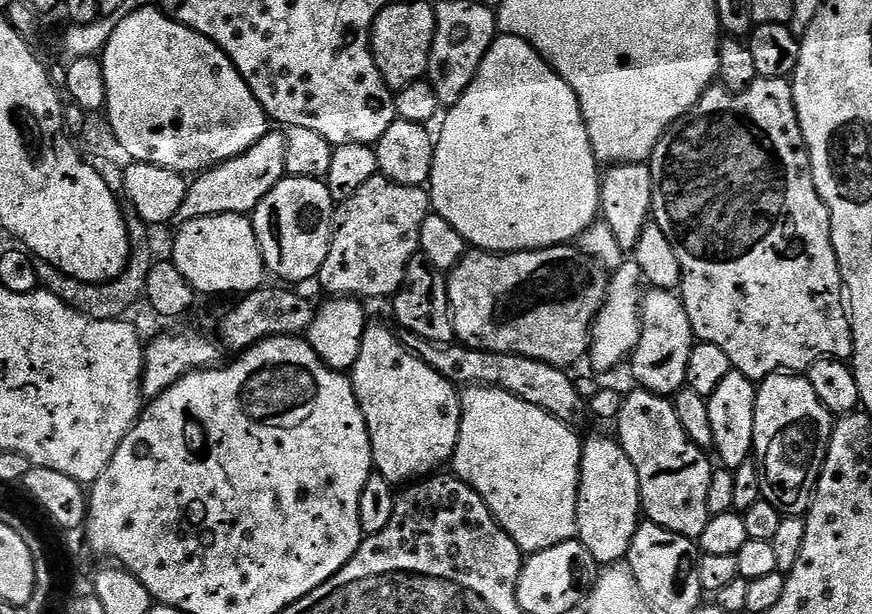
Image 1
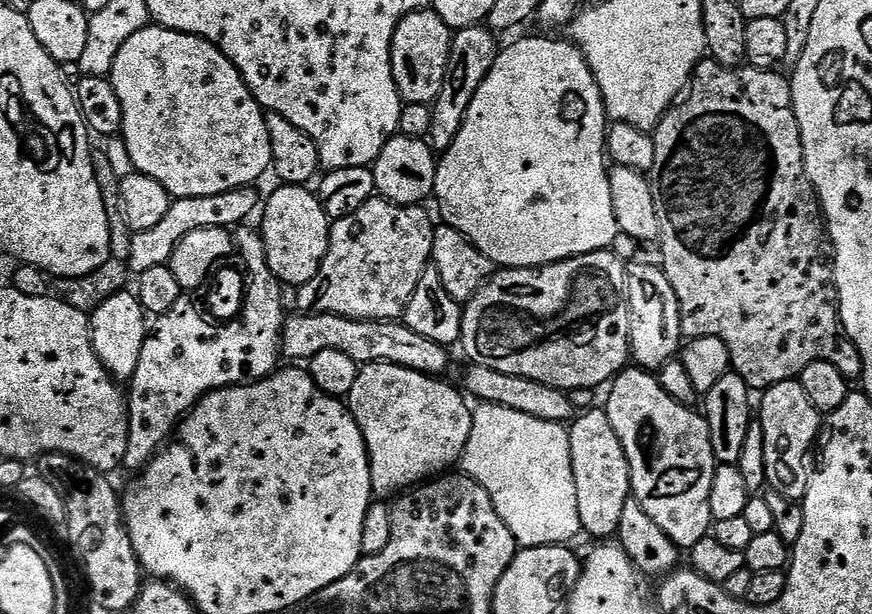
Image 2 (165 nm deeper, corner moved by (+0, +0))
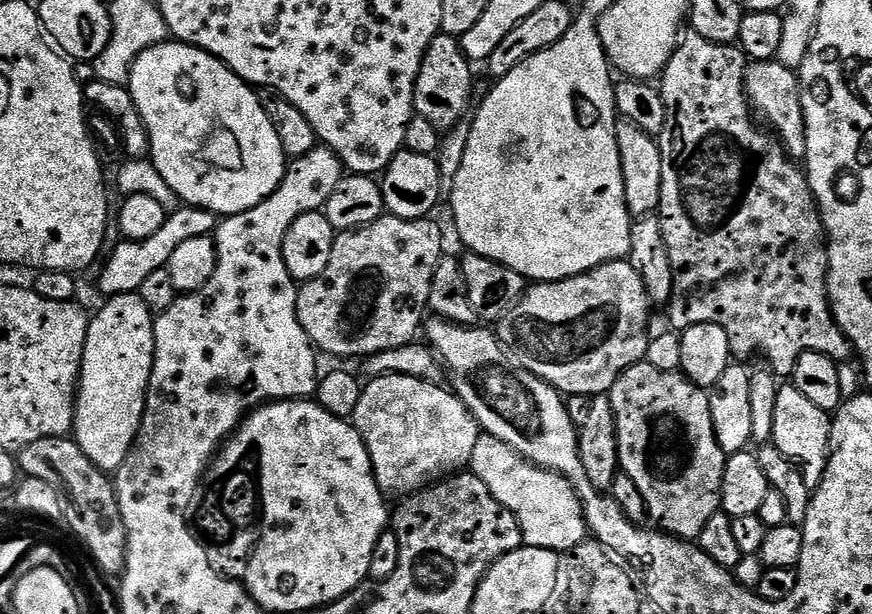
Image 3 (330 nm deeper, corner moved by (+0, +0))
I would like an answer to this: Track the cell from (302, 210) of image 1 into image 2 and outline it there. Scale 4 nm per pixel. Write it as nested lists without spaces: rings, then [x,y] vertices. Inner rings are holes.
[[[286,184],[277,189],[269,198],[268,205],[267,200],[263,205],[264,221],[258,224],[258,231],[264,237],[268,265],[277,280],[284,286],[299,286],[310,282],[310,278],[318,274],[328,249],[330,221],[320,204],[319,195],[311,187]]]

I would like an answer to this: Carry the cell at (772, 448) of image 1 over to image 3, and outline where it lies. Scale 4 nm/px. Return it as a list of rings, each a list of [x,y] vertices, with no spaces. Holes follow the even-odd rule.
[[[794,386],[781,387],[778,403],[774,406],[772,443],[778,450],[782,450],[785,458],[800,465],[808,488],[815,490],[822,482],[828,465],[831,442],[832,422],[829,413],[818,410],[818,406],[809,402]]]

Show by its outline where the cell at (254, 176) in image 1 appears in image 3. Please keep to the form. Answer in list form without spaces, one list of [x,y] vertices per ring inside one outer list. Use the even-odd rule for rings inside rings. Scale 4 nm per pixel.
[[[180,206],[172,211],[165,215],[162,230],[150,234],[150,238],[124,240],[113,250],[113,253],[103,264],[104,269],[98,281],[101,297],[111,298],[131,292],[139,293],[142,282],[146,282],[149,274],[154,274],[154,270],[159,268],[168,267],[170,254],[174,254],[174,250],[178,246],[182,246],[182,242],[186,242],[186,238],[202,238],[203,236],[212,236],[215,233],[218,223],[216,213],[208,212],[205,208],[191,206]],[[176,210],[177,212],[172,212]]]

